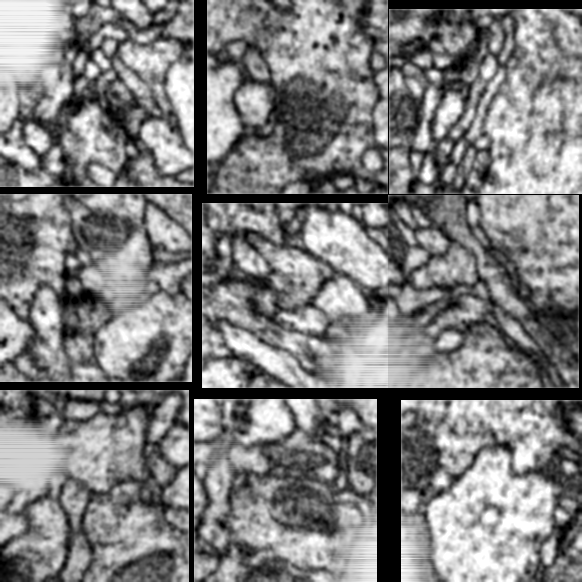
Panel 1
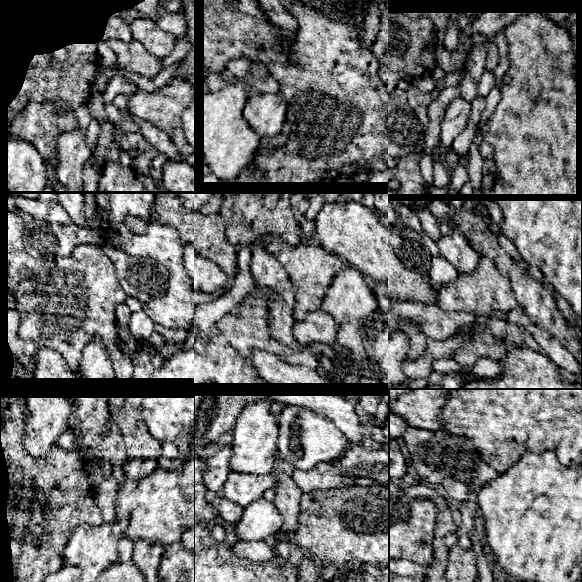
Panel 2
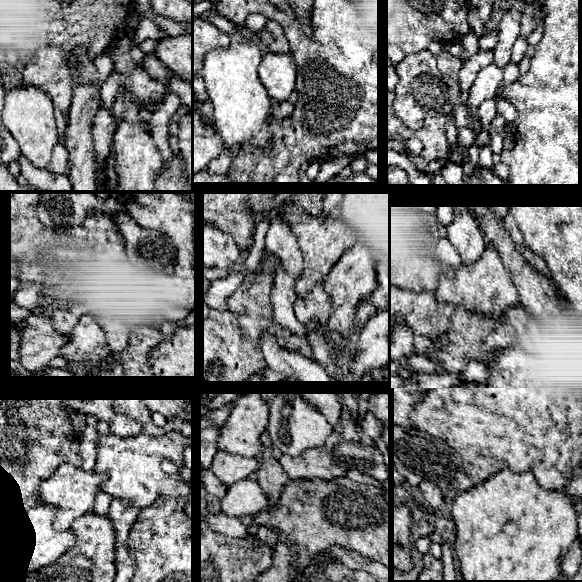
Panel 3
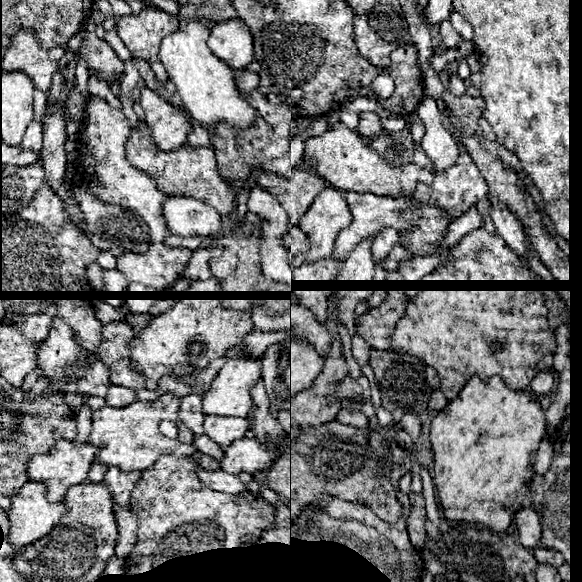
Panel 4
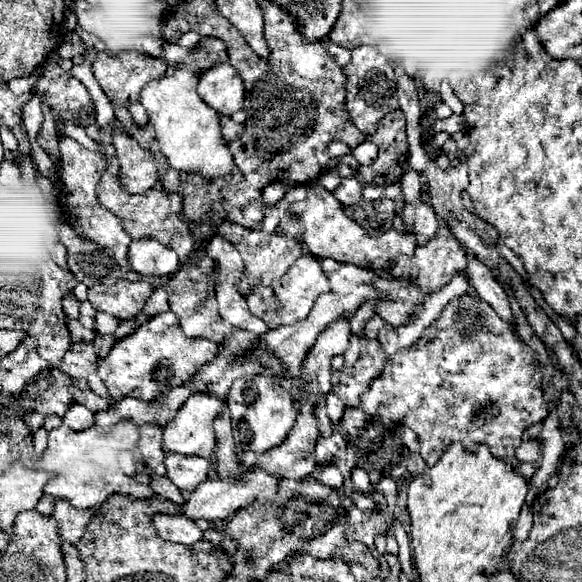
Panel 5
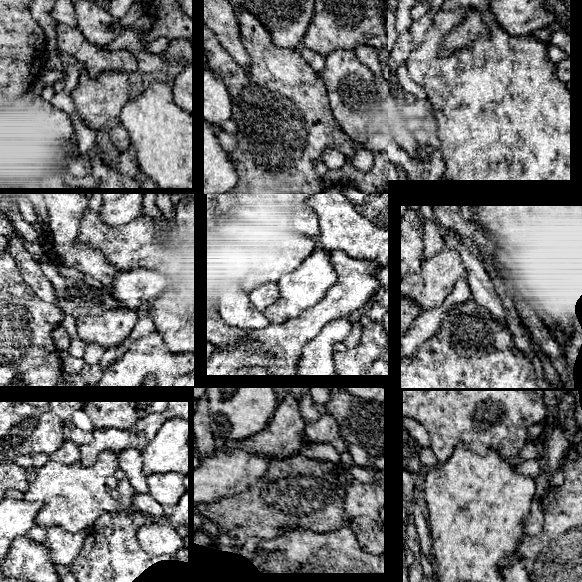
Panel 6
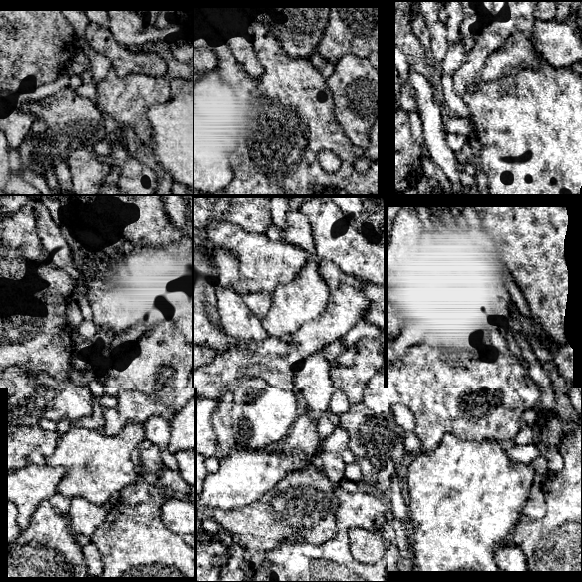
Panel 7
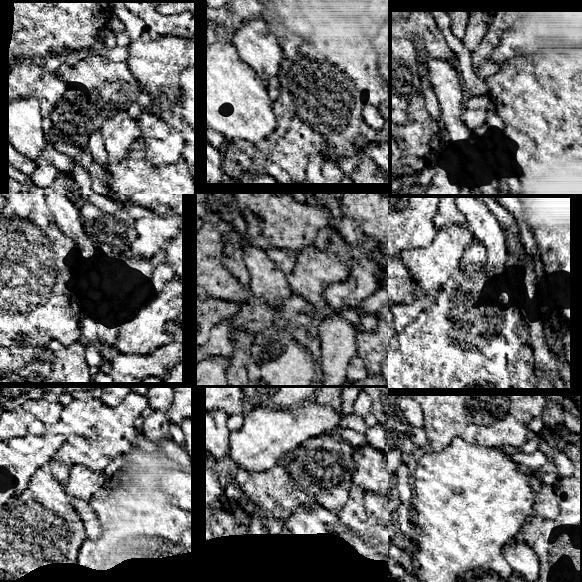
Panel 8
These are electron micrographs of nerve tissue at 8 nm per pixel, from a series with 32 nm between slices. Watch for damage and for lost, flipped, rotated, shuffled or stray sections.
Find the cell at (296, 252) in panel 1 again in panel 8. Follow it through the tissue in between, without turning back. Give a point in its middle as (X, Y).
(288, 225)

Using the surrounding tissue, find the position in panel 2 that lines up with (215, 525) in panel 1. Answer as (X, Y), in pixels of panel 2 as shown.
(291, 541)

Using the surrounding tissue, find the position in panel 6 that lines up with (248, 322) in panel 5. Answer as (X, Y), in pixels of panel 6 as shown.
(250, 317)

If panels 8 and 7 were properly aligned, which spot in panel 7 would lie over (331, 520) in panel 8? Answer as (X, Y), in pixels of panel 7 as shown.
(315, 555)

